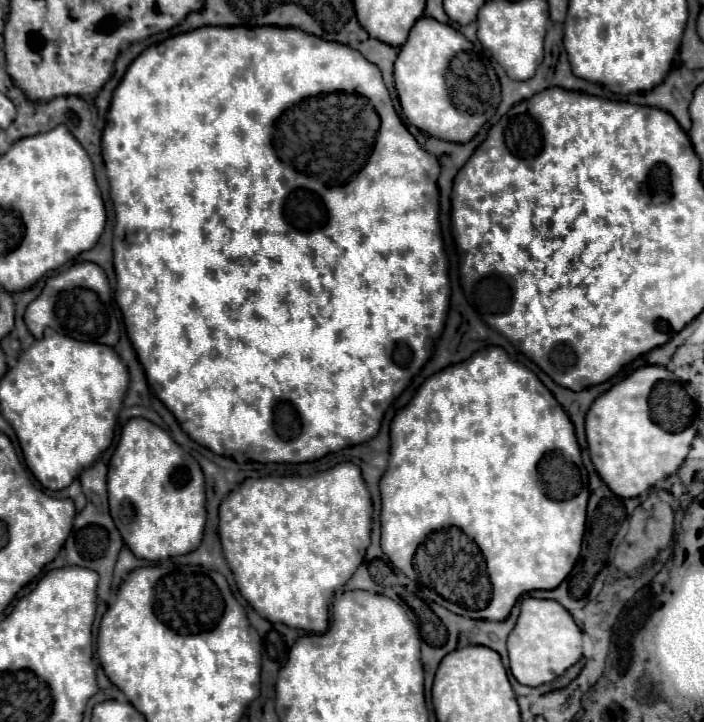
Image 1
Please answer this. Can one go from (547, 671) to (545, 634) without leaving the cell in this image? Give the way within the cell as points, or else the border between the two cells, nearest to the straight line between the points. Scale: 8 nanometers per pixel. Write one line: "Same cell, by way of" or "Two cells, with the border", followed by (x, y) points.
Same cell, by way of (541, 653)

